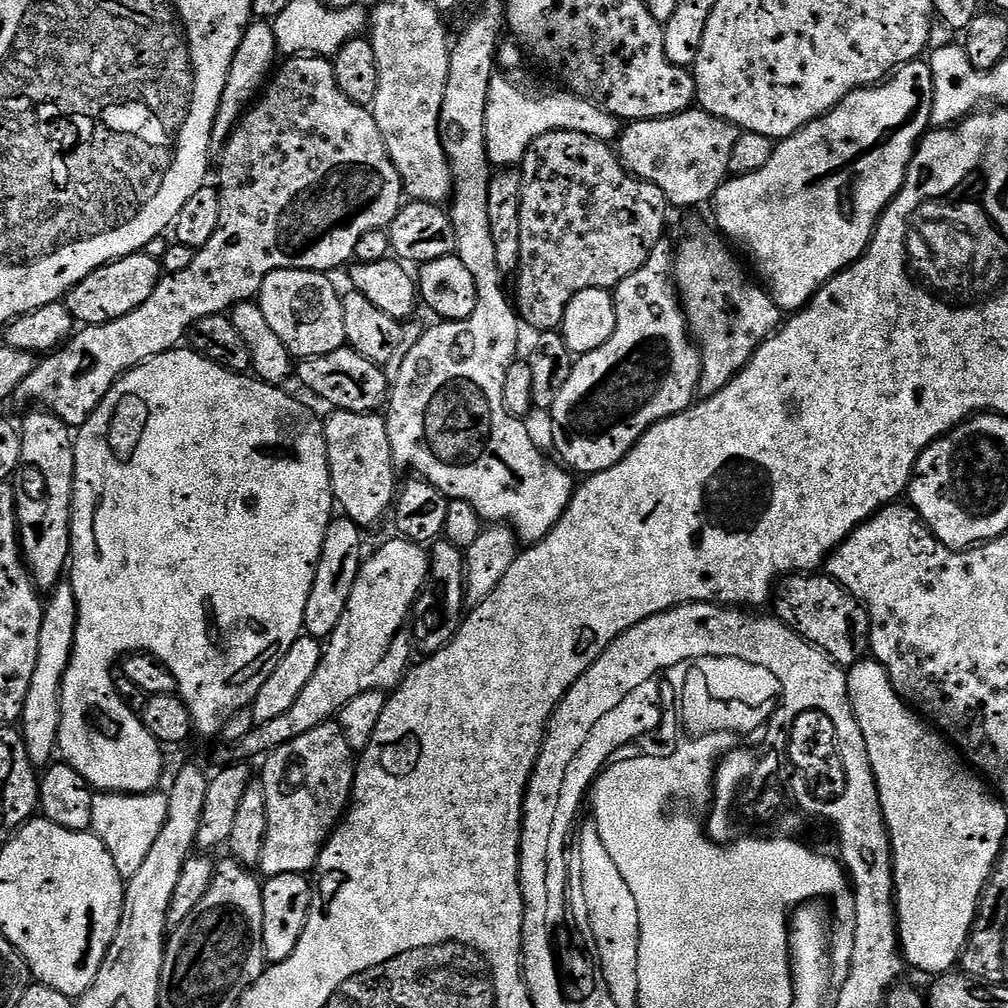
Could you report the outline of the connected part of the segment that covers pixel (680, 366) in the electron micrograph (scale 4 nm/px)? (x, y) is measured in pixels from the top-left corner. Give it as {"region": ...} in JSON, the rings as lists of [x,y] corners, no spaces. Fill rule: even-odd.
{"region":[[[661,242],[650,258],[630,278],[623,280],[614,290],[616,325],[610,342],[587,352],[572,365],[570,378],[558,394],[558,402],[550,409],[552,416],[552,444],[559,459],[573,473],[591,474],[610,470],[636,443],[648,428],[691,408],[700,387],[700,349],[696,347],[688,330],[688,319],[680,306],[680,297],[672,279],[673,245]]]}

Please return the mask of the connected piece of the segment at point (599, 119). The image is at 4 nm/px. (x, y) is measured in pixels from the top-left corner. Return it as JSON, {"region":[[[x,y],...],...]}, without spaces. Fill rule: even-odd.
{"region":[[[503,75],[493,76],[486,102],[486,150],[493,165],[519,165],[532,143],[542,138],[542,134],[551,132],[577,132],[601,142],[612,142],[619,137],[621,121],[606,114],[606,110],[597,104],[591,104],[567,90],[552,92],[549,96],[535,96]]]}

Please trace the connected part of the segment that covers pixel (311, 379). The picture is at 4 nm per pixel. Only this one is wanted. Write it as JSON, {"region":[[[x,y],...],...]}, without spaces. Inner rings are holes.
{"region":[[[342,347],[325,356],[301,359],[294,368],[295,379],[300,379],[314,395],[329,404],[329,409],[341,412],[379,413],[387,405],[390,385],[381,365],[362,358],[350,347]]]}

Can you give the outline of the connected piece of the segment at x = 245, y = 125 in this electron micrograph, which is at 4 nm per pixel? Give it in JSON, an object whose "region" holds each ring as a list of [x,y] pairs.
{"region":[[[294,56],[285,59],[279,65],[275,75],[269,79],[258,103],[249,107],[241,116],[240,123],[233,128],[231,136],[228,137],[228,143],[223,145],[221,152],[224,153],[220,156],[220,184],[218,183],[218,188],[222,202],[222,218],[218,222],[218,230],[214,230],[214,238],[210,238],[210,242],[206,242],[206,246],[197,251],[194,262],[190,262],[190,266],[186,266],[186,270],[174,272],[161,278],[156,283],[156,288],[150,294],[150,298],[146,302],[142,302],[142,306],[138,306],[138,310],[130,310],[130,314],[126,314],[109,324],[89,324],[81,327],[67,344],[59,350],[45,355],[37,363],[36,369],[30,374],[26,374],[26,378],[18,386],[14,397],[15,403],[28,404],[33,400],[36,403],[33,405],[43,406],[45,409],[51,410],[63,424],[68,425],[69,429],[79,429],[81,424],[88,421],[90,414],[94,414],[94,410],[102,402],[102,398],[106,398],[106,394],[110,394],[110,390],[121,376],[125,376],[129,370],[138,367],[140,364],[145,364],[146,361],[158,354],[181,347],[182,341],[194,326],[194,322],[198,322],[207,316],[227,313],[236,305],[259,297],[260,287],[264,279],[279,268],[332,274],[335,268],[342,267],[344,263],[347,265],[353,259],[354,249],[358,247],[358,241],[364,235],[370,234],[370,230],[387,229],[391,226],[402,207],[400,196],[405,195],[404,185],[400,183],[400,175],[396,172],[394,162],[386,150],[386,142],[378,130],[378,122],[374,122],[371,111],[365,105],[350,102],[350,98],[346,98],[346,94],[342,94],[338,82],[334,78],[332,60],[322,56]]]}

